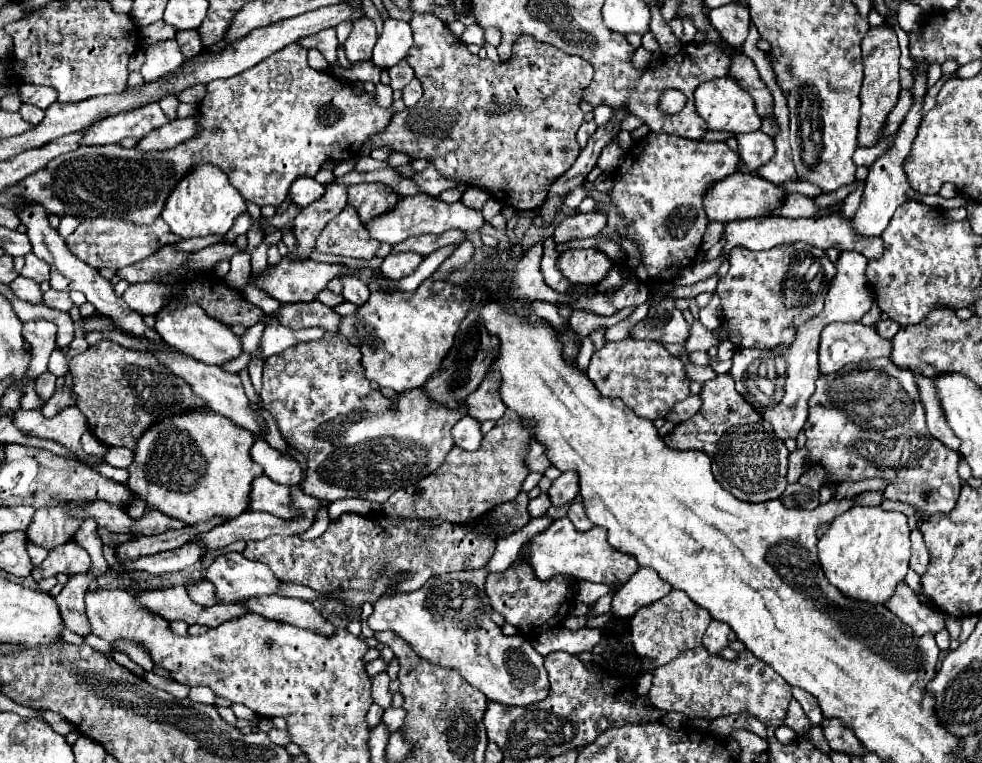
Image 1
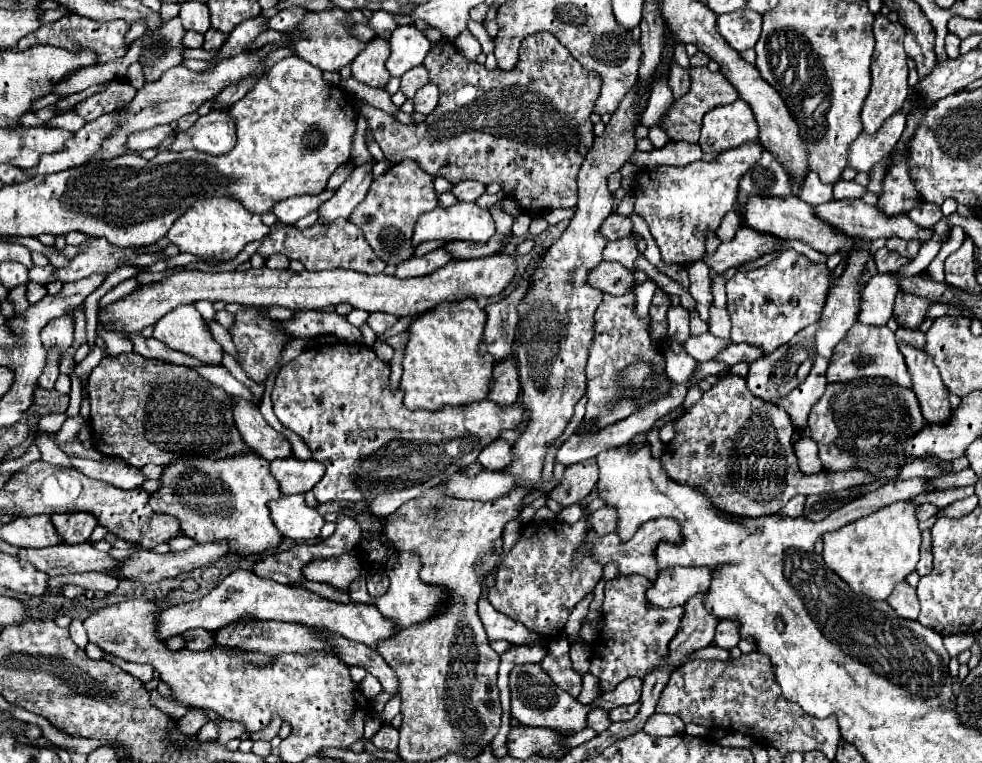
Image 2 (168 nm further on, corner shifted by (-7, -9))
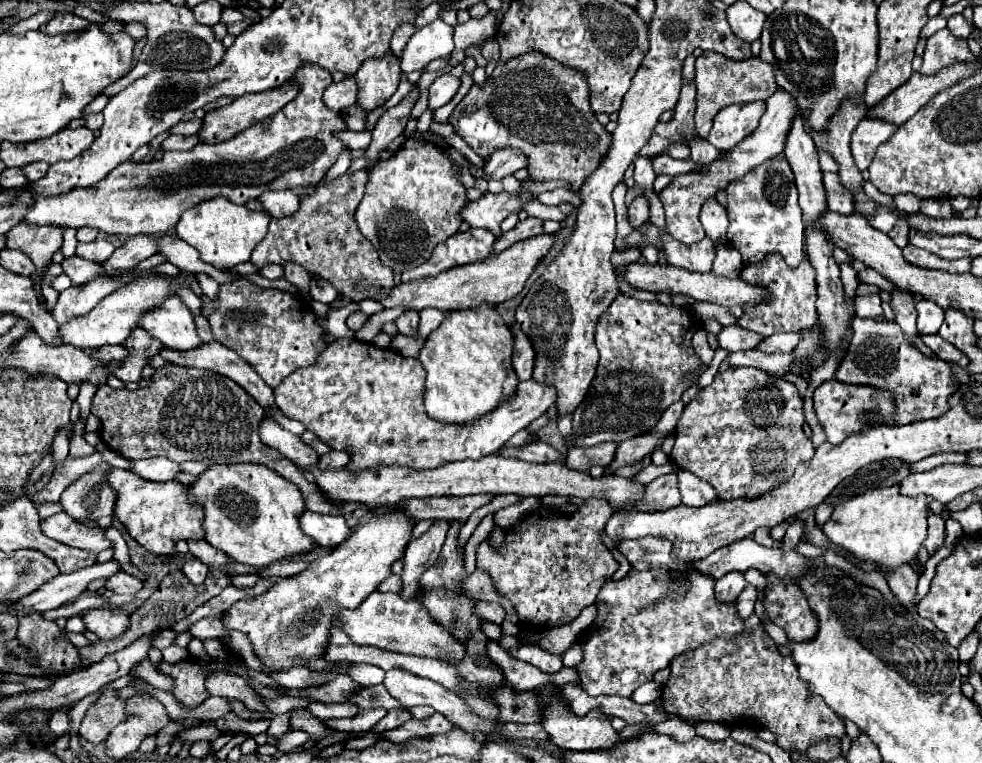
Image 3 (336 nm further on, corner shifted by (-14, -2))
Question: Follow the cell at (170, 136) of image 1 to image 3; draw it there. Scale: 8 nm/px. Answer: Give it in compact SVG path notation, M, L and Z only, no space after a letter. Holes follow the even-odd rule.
M284 83L284 87L278 87L276 91L266 91L266 93L260 93L260 95L244 95L244 97L238 97L234 99L230 105L226 107L220 107L220 109L214 109L210 113L206 113L206 119L204 119L204 127L202 131L198 133L206 143L222 143L222 141L228 141L232 139L234 135L238 135L240 131L248 129L250 125L274 115L276 111L280 111L286 103L290 103L296 95L300 93L300 85L298 83Z

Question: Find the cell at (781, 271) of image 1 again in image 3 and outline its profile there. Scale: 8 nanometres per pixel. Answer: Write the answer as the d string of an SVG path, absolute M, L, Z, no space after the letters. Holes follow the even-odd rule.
M768 255L764 263L758 265L748 265L740 273L742 279L748 283L760 283L772 293L772 301L758 305L758 307L744 307L744 317L740 319L740 327L750 329L754 333L760 333L764 337L774 335L774 333L784 333L784 331L802 331L810 329L816 325L818 315L816 315L816 281L814 281L814 269L804 259L798 269L792 269L784 263L780 255Z

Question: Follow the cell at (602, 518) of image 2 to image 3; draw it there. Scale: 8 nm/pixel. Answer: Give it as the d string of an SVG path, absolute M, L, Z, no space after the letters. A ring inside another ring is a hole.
M676 473L662 475L646 485L644 501L638 505L632 505L628 509L638 511L666 511L670 507L680 505L680 491L678 491L678 477Z

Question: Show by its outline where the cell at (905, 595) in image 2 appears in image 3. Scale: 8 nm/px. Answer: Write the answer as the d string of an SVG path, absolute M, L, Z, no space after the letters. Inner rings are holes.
M910 565L896 567L892 575L886 575L886 581L892 589L892 593L902 601L902 605L910 607L916 595L916 585L918 585L918 575L912 571Z

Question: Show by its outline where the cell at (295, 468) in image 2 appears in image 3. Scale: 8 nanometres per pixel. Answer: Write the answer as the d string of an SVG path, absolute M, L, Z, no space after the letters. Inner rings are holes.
M330 451L320 457L320 469L338 469L346 467L346 463L350 463L350 453L346 451Z

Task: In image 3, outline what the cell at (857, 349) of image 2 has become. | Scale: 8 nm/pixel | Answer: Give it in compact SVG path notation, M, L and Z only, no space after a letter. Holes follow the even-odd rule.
M856 317L852 321L852 329L854 337L836 371L836 379L842 383L870 385L892 393L896 411L892 417L876 417L876 425L908 425L914 421L936 419L948 411L948 397L958 389L958 381L954 379L948 363L938 357L926 357L912 347L894 321L876 323L874 319Z

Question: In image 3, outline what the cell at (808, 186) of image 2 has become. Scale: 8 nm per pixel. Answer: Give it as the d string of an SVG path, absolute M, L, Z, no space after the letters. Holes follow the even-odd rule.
M824 173L824 187L826 187L830 211L836 211L840 215L854 213L854 199L852 199L850 191L840 183L836 173Z

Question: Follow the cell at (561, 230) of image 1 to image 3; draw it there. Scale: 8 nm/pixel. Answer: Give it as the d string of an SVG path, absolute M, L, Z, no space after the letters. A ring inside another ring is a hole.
M638 195L630 203L630 207L628 207L628 219L630 219L634 229L640 227L644 221L648 221L648 207L650 207L650 203L648 203L648 199L644 195Z

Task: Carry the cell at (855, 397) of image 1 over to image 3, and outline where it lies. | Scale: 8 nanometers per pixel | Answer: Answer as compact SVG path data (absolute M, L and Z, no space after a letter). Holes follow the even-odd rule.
M830 379L830 381L824 381L816 391L814 391L814 411L816 411L816 417L818 417L818 423L820 427L824 429L826 433L826 439L834 445L842 443L846 439L846 435L852 435L852 433L858 433L858 431L866 431L870 429L872 425L866 421L864 415L870 415L870 413L880 413L880 417L886 417L886 415L892 415L894 411L894 403L890 401L890 393L888 391L876 391L872 387L856 387L856 385L846 385L846 383L840 383L836 379Z

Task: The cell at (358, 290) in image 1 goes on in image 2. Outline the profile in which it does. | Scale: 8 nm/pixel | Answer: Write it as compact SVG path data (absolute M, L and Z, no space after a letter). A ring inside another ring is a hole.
M369 314L369 326L377 332L383 334L387 328L391 328L397 322L397 318L393 318L393 314Z

